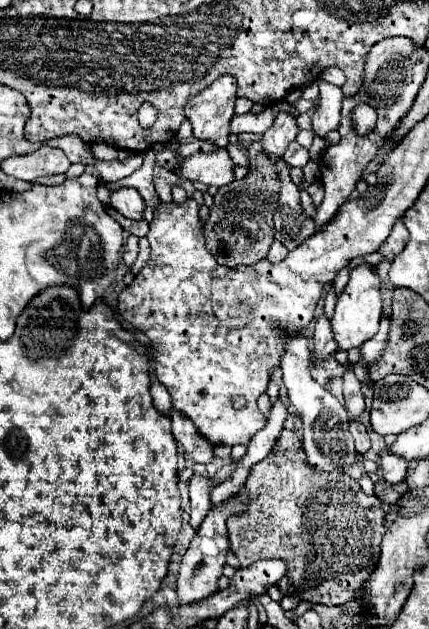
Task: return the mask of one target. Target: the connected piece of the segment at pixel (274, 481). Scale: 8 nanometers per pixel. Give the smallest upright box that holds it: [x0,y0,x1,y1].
[229,435,385,611]

